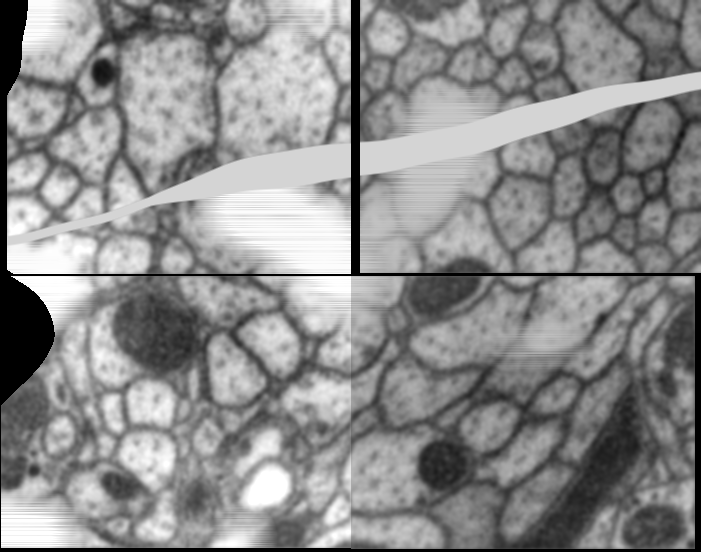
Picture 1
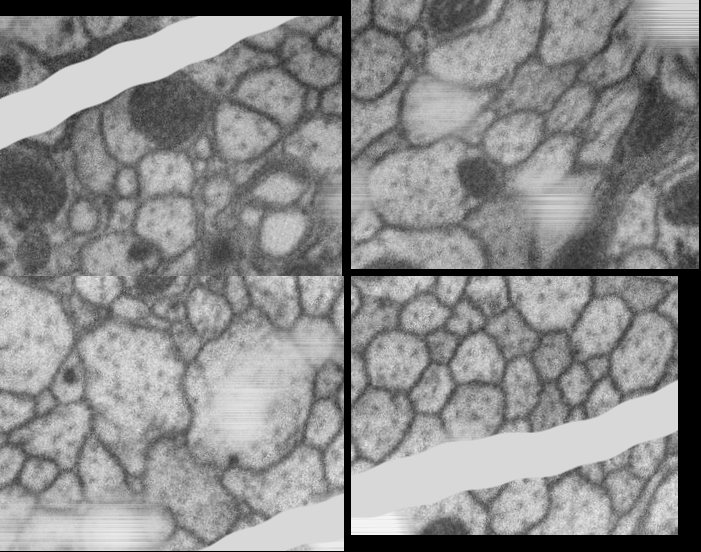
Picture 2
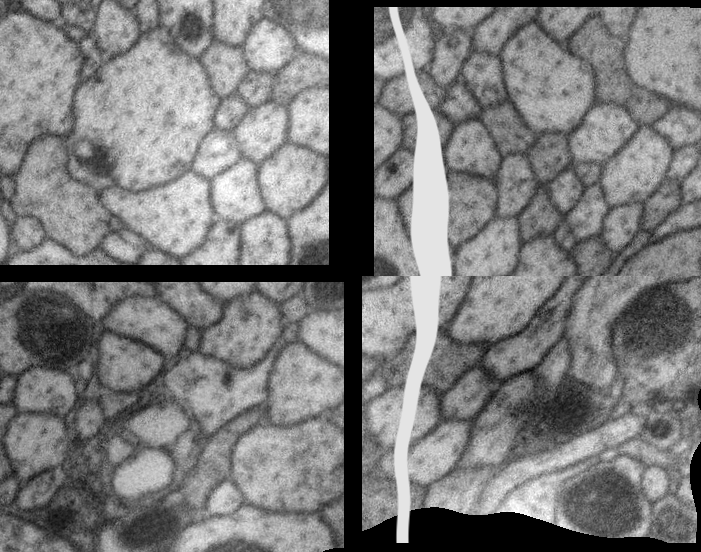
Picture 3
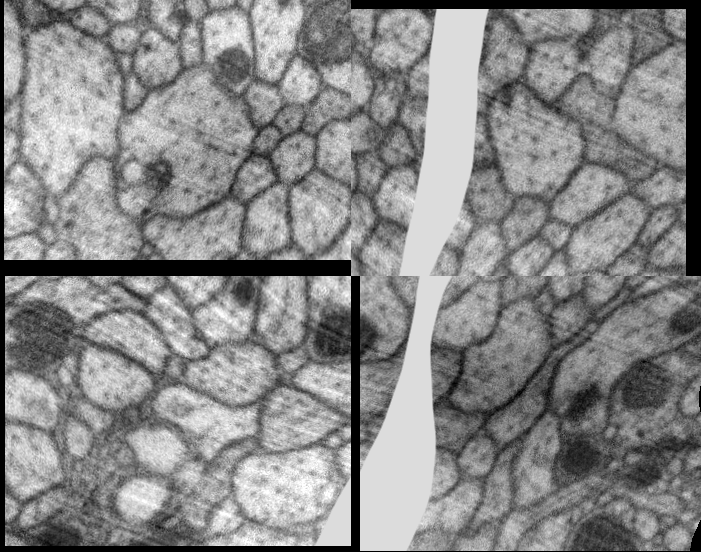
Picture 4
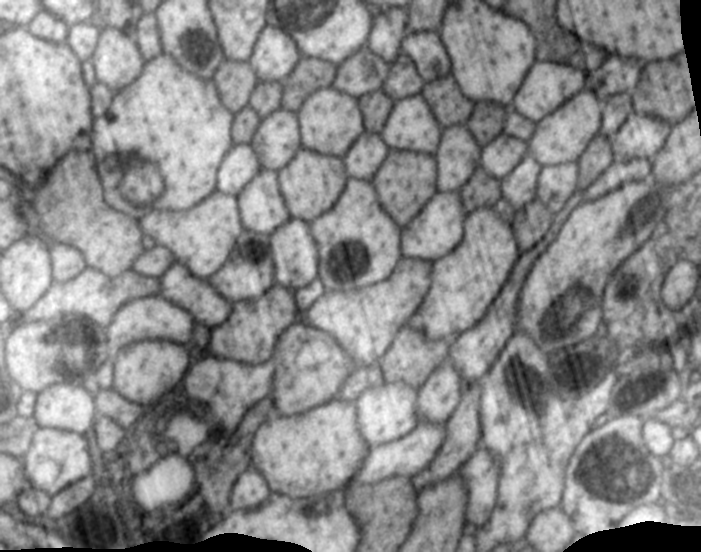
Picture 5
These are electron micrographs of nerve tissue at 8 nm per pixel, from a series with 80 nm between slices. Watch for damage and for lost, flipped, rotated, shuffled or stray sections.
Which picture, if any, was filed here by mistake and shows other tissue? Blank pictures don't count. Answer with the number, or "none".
none

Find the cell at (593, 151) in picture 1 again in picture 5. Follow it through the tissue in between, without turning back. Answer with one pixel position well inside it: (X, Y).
(487, 119)

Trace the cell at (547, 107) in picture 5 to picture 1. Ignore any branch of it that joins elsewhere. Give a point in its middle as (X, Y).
(650, 138)

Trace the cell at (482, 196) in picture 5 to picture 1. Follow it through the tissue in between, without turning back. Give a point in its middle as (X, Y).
(595, 221)

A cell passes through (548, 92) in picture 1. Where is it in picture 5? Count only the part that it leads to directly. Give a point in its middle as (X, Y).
(449, 105)

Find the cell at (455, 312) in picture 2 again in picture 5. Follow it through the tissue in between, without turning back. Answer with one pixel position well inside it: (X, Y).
(403, 80)

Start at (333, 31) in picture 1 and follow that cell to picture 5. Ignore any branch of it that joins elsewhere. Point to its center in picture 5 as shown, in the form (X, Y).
(235, 82)

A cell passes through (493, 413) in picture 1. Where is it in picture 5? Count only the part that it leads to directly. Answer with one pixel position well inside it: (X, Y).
(385, 412)

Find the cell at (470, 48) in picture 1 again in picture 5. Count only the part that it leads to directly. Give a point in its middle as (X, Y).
(363, 73)

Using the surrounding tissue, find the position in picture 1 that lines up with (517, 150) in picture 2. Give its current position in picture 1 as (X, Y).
(483, 444)

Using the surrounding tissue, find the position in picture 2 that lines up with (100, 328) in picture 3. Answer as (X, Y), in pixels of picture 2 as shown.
(216, 105)

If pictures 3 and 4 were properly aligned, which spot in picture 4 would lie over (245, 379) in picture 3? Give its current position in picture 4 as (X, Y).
(241, 413)

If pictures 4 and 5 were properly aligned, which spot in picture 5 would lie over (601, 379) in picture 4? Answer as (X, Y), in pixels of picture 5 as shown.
(581, 279)

